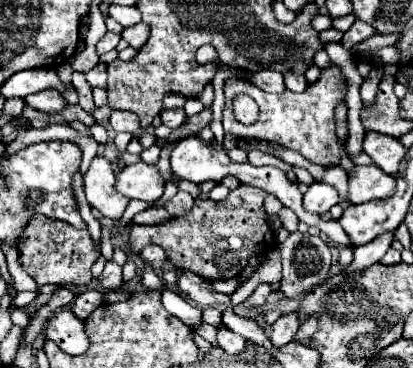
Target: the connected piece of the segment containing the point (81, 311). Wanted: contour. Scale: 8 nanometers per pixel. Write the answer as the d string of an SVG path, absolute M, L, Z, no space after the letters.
M89 289L77 295L77 299L73 301L71 311L75 313L75 317L79 317L81 321L85 321L89 317L89 313L93 313L93 309L97 309L103 303L103 293Z

